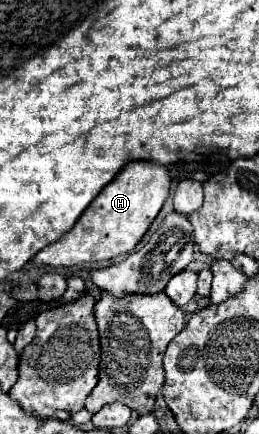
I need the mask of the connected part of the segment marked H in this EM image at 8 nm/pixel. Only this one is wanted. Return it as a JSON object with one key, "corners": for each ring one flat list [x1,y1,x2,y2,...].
{"corners":[[130,162,100,194,90,202,86,212,76,220,62,240,40,250,32,264,36,266,76,266,88,262,112,260,134,250,134,246,148,232,170,192,170,174,164,166,154,162]]}

